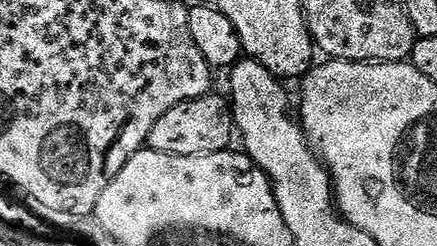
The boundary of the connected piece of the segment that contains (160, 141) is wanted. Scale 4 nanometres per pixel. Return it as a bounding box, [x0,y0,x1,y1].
[146,92,234,156]

